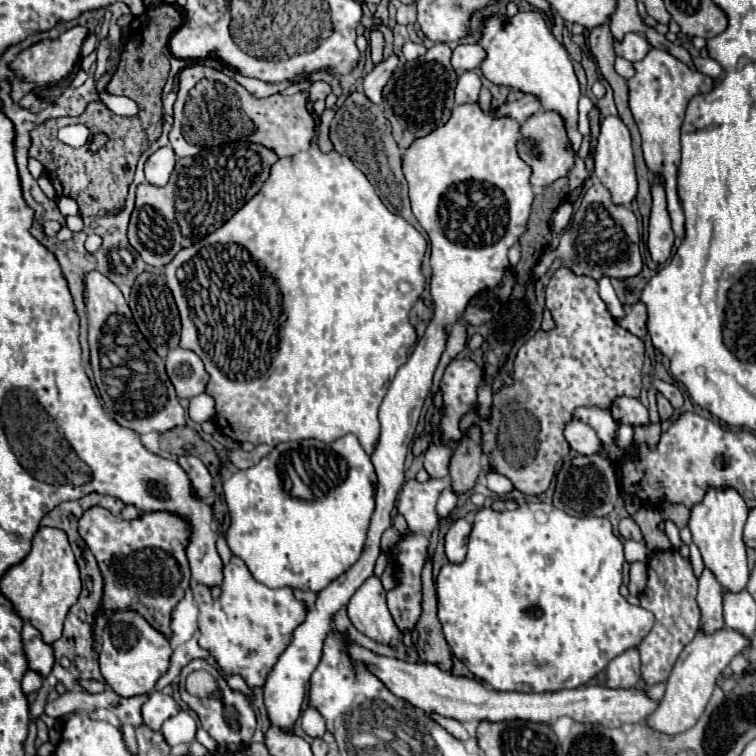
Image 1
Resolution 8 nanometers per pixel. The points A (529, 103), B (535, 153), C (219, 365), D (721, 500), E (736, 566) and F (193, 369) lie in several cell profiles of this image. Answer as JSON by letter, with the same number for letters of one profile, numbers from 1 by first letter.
{"A":1,"B":2,"C":3,"D":4,"E":4,"F":5}

